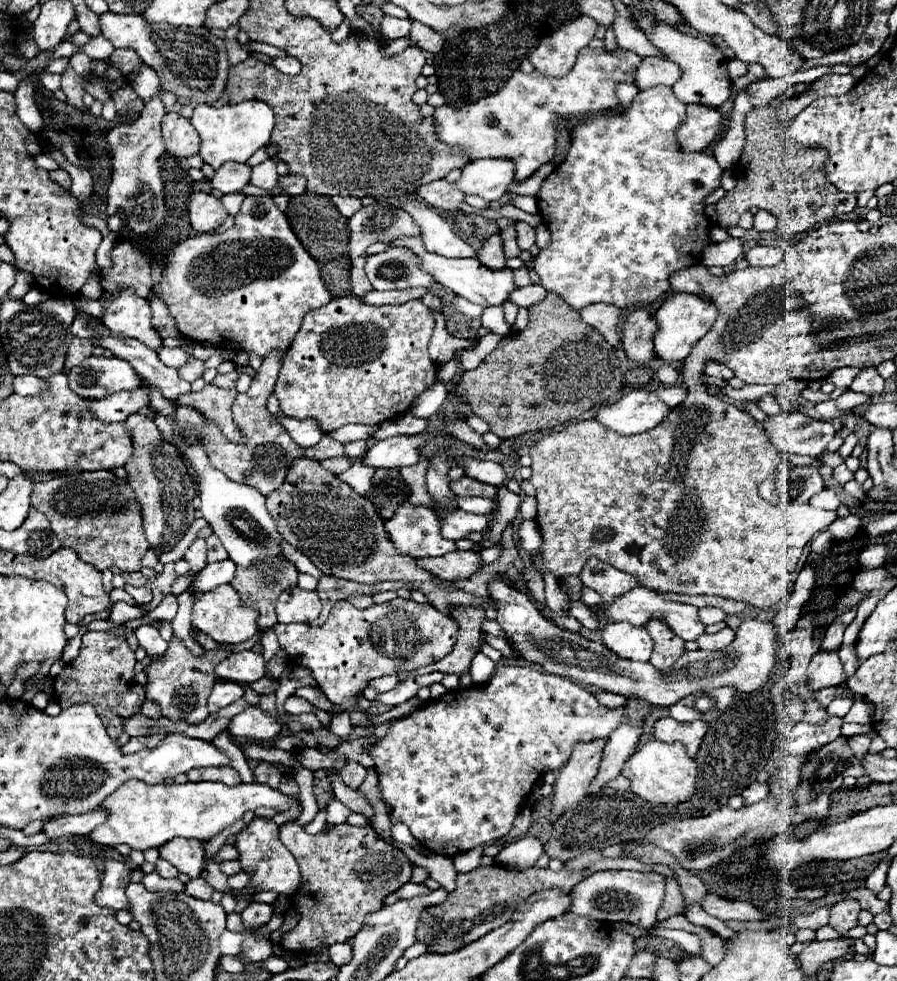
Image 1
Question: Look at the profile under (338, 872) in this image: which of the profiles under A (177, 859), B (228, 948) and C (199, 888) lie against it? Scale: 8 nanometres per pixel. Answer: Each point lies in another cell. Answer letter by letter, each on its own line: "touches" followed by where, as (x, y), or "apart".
A: apart
B: apart
C: apart

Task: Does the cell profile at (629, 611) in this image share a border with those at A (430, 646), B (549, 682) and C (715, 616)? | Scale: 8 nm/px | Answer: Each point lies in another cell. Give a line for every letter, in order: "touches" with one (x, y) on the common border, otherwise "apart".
A: apart
B: apart
C: touches (700, 617)

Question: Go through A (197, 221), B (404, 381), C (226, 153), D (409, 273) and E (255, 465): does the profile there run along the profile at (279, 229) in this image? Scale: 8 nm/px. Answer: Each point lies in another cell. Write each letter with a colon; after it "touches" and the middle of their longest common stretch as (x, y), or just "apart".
A: touches (205, 232)
B: touches (302, 321)
C: apart
D: apart
E: touches (271, 352)

